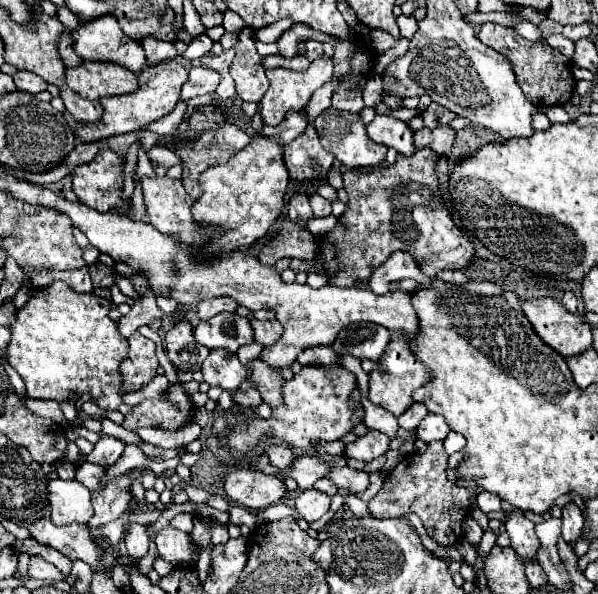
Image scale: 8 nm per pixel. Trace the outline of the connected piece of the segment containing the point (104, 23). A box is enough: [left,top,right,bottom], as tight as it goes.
[70,17,146,73]

